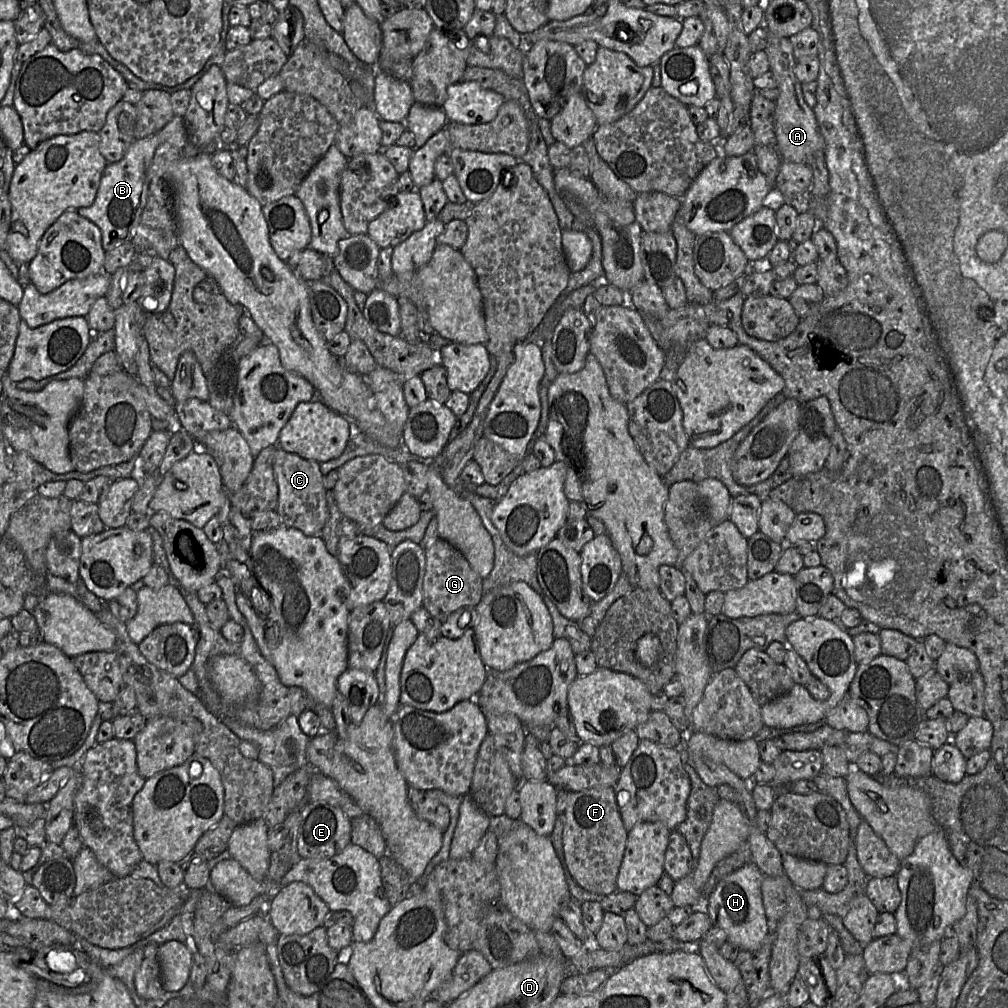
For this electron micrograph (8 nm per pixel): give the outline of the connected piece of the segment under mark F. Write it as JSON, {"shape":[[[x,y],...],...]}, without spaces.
{"shape":[[[613,787],[567,792],[562,833],[564,858],[573,879],[582,888],[599,895],[608,895],[617,889],[627,835]]]}

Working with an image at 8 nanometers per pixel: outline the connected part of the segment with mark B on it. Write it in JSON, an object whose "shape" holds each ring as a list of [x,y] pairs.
{"shape":[[[174,116],[154,135],[136,139],[120,161],[107,163],[93,204],[76,209],[80,216],[98,226],[104,251],[109,251],[119,244],[130,241],[137,228],[148,197],[149,167],[156,148],[162,143],[171,144],[180,150],[189,143],[183,117]]]}

